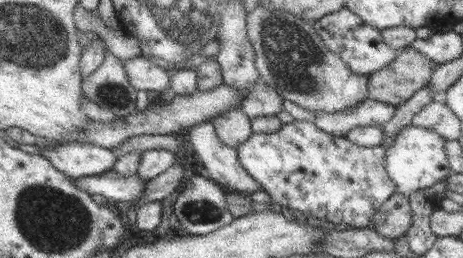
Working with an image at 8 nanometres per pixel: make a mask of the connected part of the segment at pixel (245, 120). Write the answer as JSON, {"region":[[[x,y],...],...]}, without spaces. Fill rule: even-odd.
{"region":[[[232,107],[211,118],[215,135],[225,144],[236,148],[252,133],[251,120],[239,109]]]}

